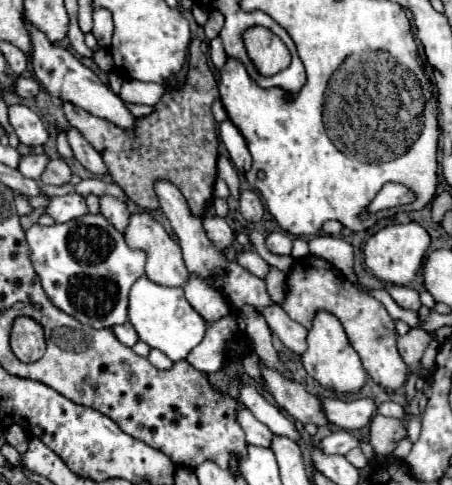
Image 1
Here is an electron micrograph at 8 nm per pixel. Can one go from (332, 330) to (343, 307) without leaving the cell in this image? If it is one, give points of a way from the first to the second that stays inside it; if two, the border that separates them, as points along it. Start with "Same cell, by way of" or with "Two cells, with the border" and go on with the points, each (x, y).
Two cells, with the border (308, 329), (311, 329), (313, 318), (319, 310), (324, 310), (337, 316), (349, 337), (351, 346), (359, 354), (363, 368), (367, 371), (369, 378)

